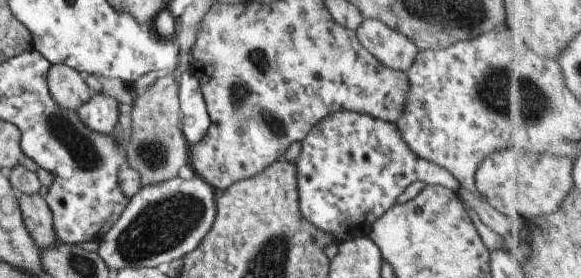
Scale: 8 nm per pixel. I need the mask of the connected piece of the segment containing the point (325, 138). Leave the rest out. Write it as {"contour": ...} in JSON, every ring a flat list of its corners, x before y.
{"contour":[[350,111,335,112,317,122,300,143,300,154,294,162,299,209,316,228,331,232,338,243,366,234,372,223,397,202,409,184,442,185,454,191,459,188,457,180,447,170,416,156,391,122,373,116]]}

